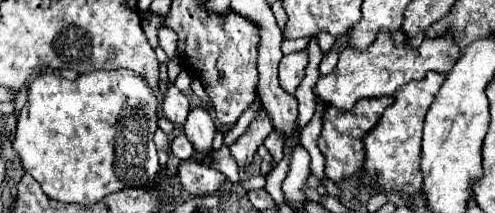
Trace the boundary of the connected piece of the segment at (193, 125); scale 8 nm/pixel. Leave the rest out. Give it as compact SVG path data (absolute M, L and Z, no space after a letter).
M203 107L191 109L191 113L185 121L185 135L193 143L195 153L209 155L213 151L211 143L215 137L215 125L213 125L213 117L209 115L207 109L203 109Z

